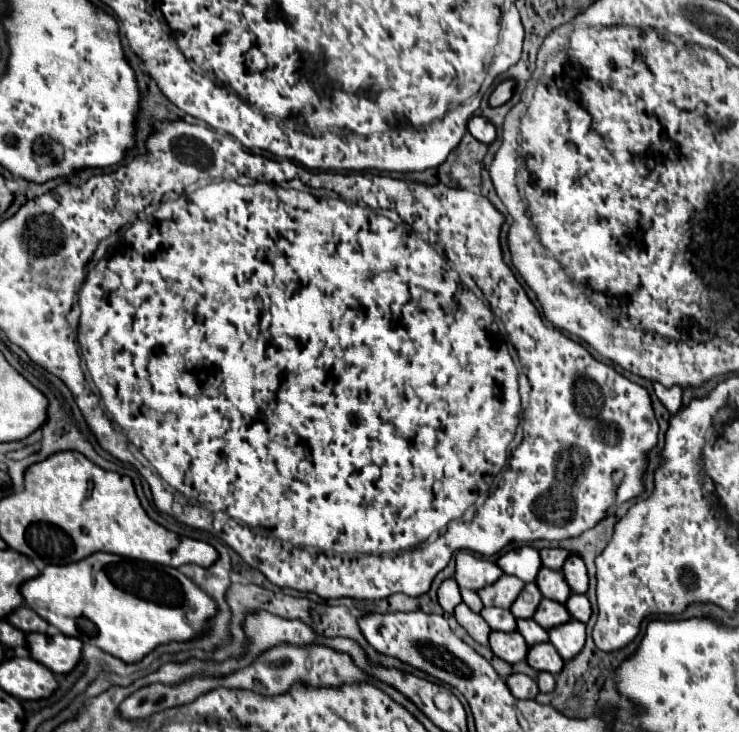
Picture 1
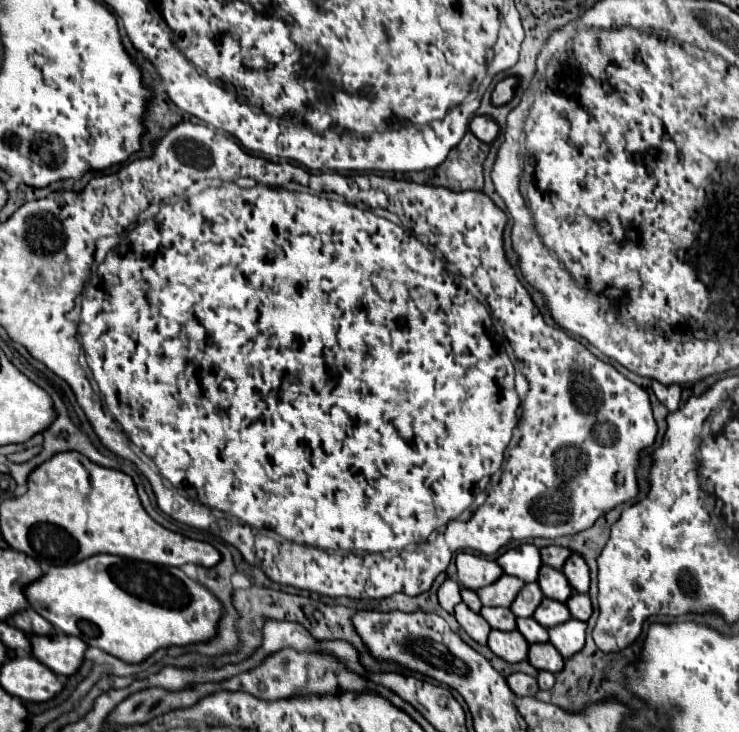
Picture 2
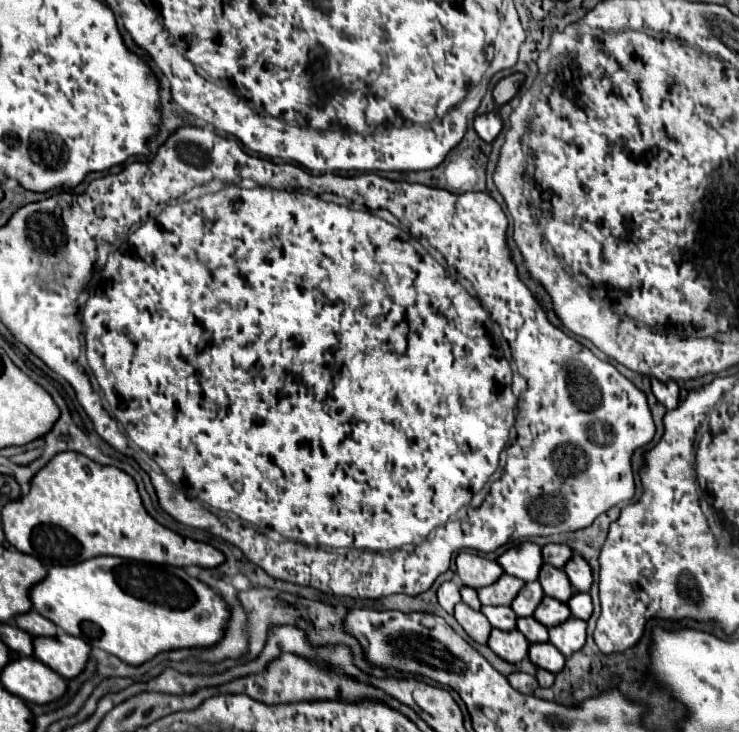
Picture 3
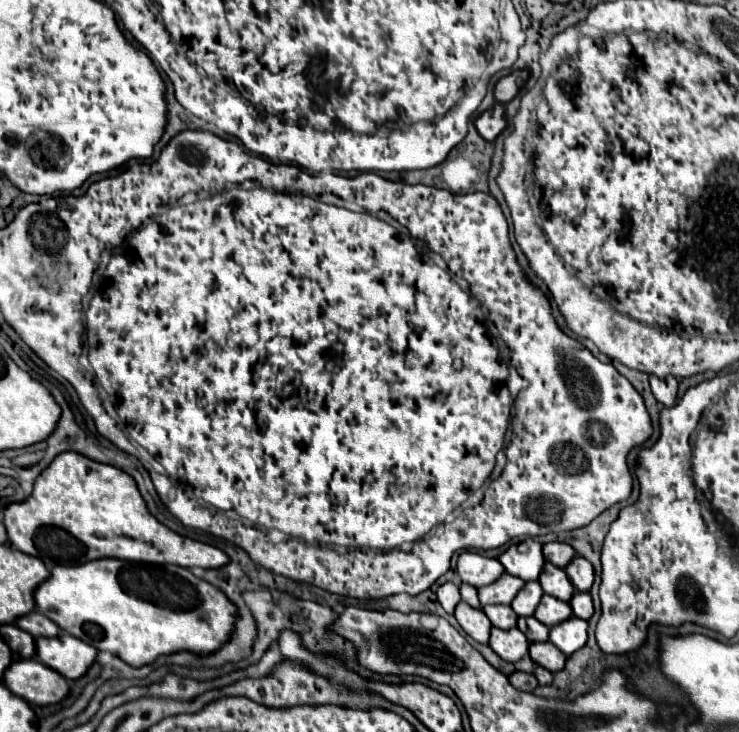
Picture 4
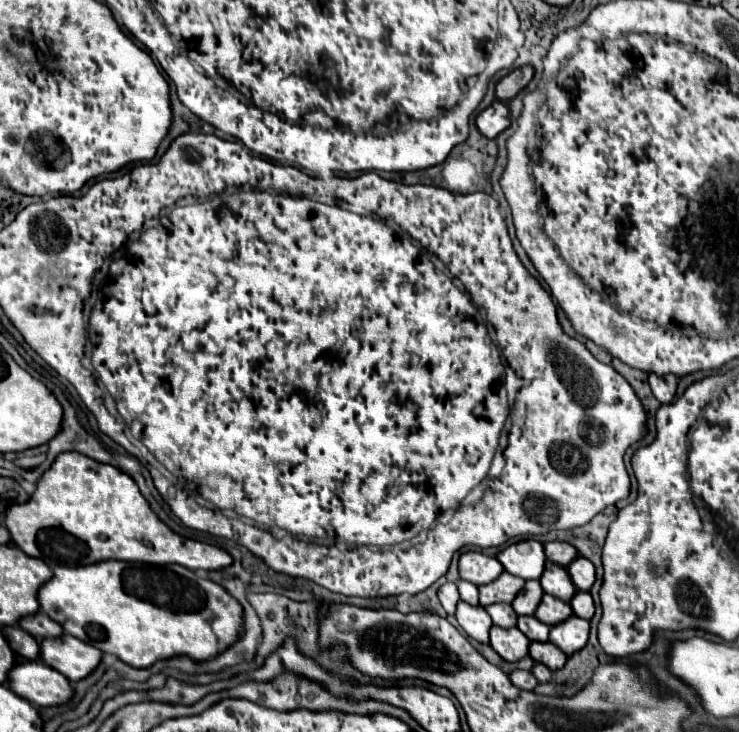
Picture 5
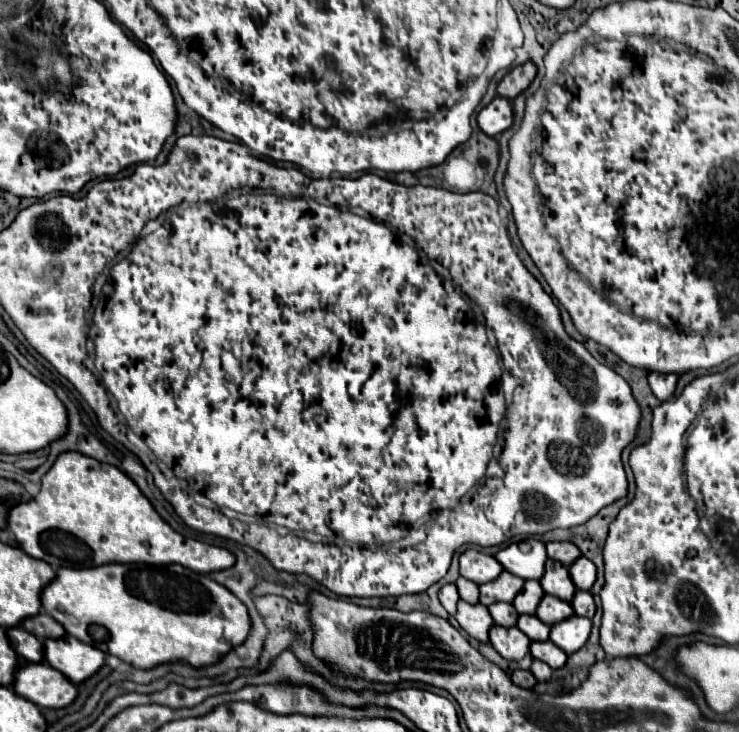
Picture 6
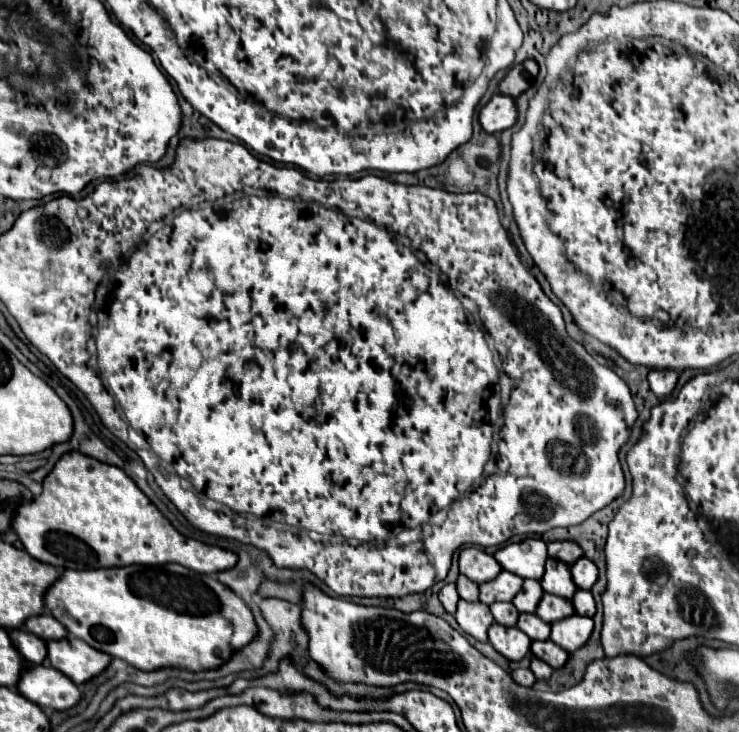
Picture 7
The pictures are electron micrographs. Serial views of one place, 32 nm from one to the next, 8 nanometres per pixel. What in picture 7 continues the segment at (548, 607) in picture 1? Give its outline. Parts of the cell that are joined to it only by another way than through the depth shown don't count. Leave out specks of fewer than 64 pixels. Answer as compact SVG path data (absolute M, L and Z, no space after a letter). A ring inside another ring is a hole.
M544 594L538 608L536 608L536 614L552 624L552 622L558 622L562 618L568 618L574 614L574 608L572 608L572 602L570 600L564 600L560 596L554 596L554 594Z

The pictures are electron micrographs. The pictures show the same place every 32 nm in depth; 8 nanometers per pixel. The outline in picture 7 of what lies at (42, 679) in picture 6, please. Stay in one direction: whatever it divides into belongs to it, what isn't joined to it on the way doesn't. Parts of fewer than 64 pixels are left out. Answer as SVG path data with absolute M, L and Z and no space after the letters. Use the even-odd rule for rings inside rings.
M42 664L26 668L16 690L30 702L52 710L68 710L80 700L80 690L68 676Z

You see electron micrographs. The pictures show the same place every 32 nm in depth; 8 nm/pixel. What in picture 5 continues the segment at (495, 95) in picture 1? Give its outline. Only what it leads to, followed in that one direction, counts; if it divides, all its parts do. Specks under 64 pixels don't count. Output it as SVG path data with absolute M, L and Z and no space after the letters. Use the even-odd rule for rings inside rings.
M522 68L512 70L508 76L504 76L504 78L496 84L496 98L502 100L502 102L512 100L512 98L530 82L530 78L532 78L530 70L522 70Z

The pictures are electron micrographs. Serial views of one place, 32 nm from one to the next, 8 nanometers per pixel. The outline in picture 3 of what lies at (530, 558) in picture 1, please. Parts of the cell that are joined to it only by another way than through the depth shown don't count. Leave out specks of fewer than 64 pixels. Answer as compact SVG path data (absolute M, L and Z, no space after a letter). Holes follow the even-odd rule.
M524 542L516 548L506 550L500 558L498 564L504 568L506 574L516 576L524 582L534 582L538 578L538 572L542 568L542 554L540 546L532 542Z

